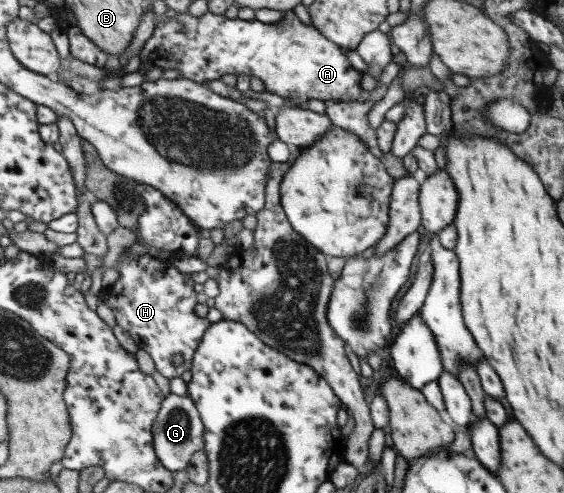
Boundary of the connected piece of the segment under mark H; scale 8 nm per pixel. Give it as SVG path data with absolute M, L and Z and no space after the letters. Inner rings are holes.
M126 248L119 255L116 268L118 268L120 277L104 290L103 303L112 310L115 324L126 330L138 348L144 350L154 361L156 372L159 372L164 378L180 377L184 370L190 370L192 355L209 325L206 317L200 318L194 314L193 308L196 304L196 292L192 290L194 283L189 279L187 273L178 272L173 265L168 266L148 254L138 257L138 259L122 259L122 255L128 250L129 248ZM172 356L180 356L182 364L174 366Z

